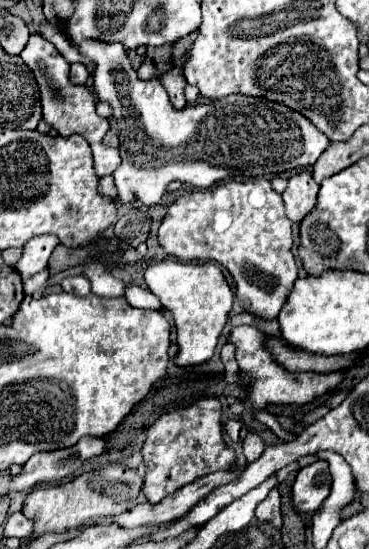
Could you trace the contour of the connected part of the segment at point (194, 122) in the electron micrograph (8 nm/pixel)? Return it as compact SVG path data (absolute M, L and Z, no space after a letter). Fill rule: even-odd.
M90 38L74 46L82 56L90 58L94 64L94 70L90 72L92 92L100 102L112 106L112 118L116 120L118 128L120 130L126 128L126 134L120 134L122 164L112 174L118 188L118 200L124 204L128 202L140 202L148 206L158 204L162 194L166 192L166 186L174 180L206 190L216 182L232 176L266 176L288 172L302 166L312 166L330 144L330 140L308 118L304 118L302 114L294 112L284 104L270 102L264 98L230 94L210 104L196 104L186 106L184 110L176 110L170 104L168 94L162 86L162 76L154 76L152 80L146 82L138 80L136 70L132 68L126 48L122 48L122 44L118 42L110 44Z

